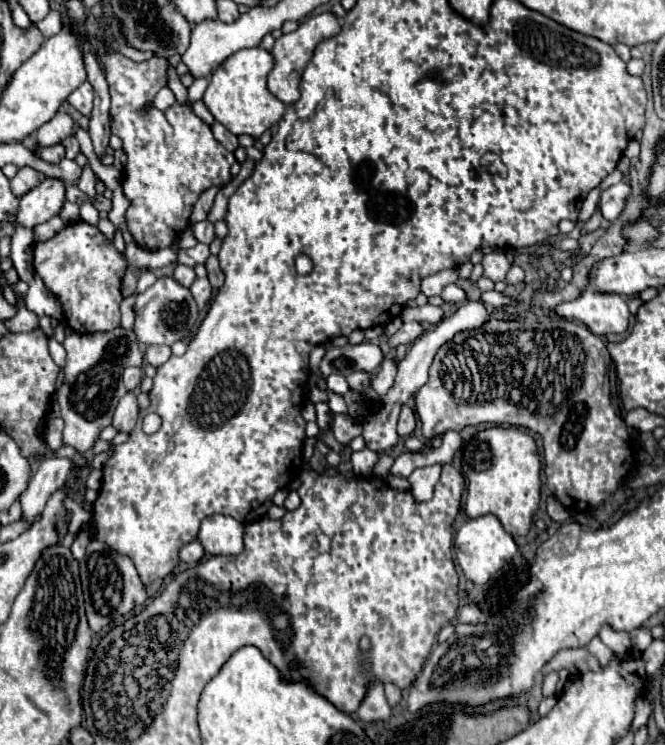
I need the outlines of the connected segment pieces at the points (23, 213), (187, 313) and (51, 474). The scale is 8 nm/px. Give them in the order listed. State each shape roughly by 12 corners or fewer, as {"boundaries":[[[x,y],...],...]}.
{"boundaries":[[[44,179],[20,197],[14,225],[36,227],[64,205],[64,183]],[[160,277],[136,295],[144,345],[188,339],[198,321],[190,289]],[[46,457],[22,493],[28,523],[72,471],[68,457]]]}

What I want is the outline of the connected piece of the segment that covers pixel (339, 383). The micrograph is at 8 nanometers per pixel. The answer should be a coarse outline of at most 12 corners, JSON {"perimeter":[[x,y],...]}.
{"perimeter":[[330,375],[326,379],[330,391],[344,395],[348,381],[342,375]]}

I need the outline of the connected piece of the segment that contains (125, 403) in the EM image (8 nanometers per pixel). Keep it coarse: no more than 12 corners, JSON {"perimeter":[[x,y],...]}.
{"perimeter":[[126,393],[114,413],[112,427],[130,433],[138,419],[136,395]]}

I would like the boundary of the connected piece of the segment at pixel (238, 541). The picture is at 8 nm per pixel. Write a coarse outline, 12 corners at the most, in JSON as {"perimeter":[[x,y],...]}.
{"perimeter":[[228,515],[202,521],[198,541],[210,555],[238,555],[244,525]]}

